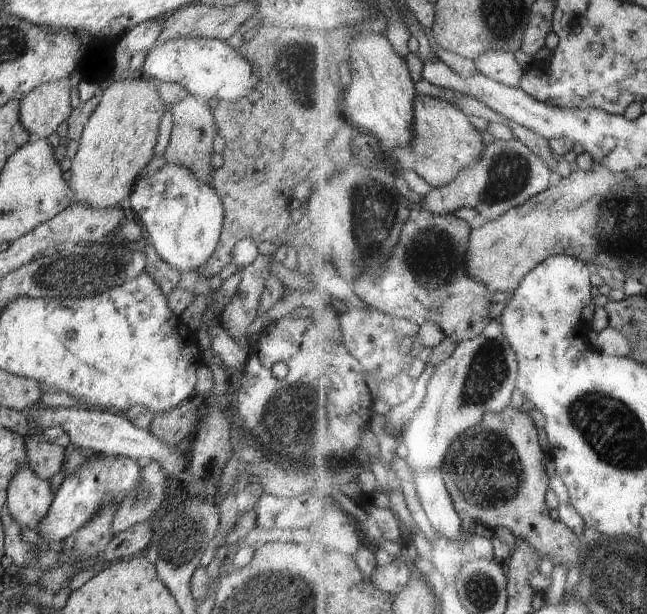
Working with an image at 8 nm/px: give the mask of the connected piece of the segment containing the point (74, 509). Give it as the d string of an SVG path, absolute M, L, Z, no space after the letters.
M99 455L82 465L74 475L66 476L51 502L50 510L38 523L36 531L41 541L34 546L42 551L56 548L67 536L84 526L107 502L120 504L140 484L141 463L118 455Z

